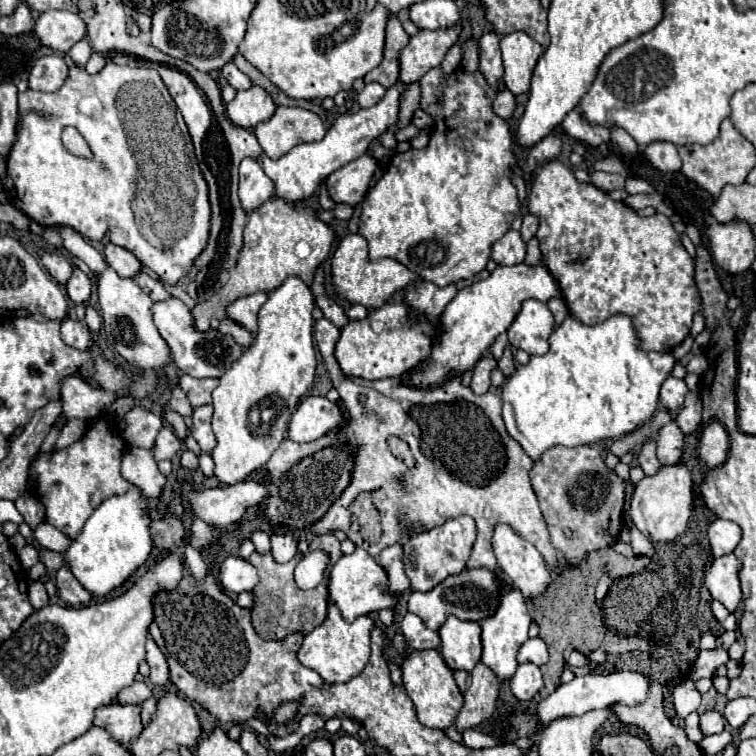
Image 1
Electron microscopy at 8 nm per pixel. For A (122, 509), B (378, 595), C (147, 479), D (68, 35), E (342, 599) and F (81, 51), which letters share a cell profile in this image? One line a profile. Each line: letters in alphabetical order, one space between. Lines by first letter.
A
B E
C
D
F

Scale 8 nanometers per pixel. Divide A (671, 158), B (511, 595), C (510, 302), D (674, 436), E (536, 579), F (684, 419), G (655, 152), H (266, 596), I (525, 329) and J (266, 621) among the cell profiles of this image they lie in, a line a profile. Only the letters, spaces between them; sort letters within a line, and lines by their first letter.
A G
B
C
D
E
F
H J
I

